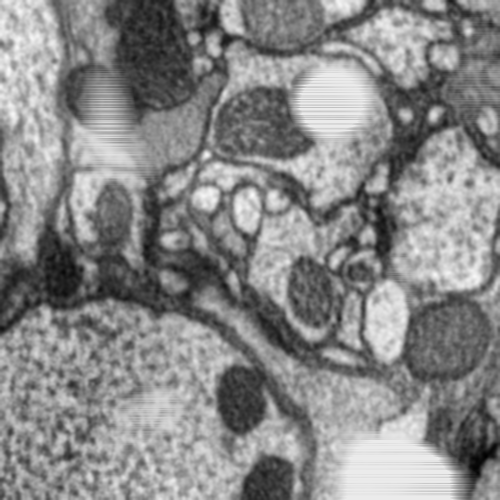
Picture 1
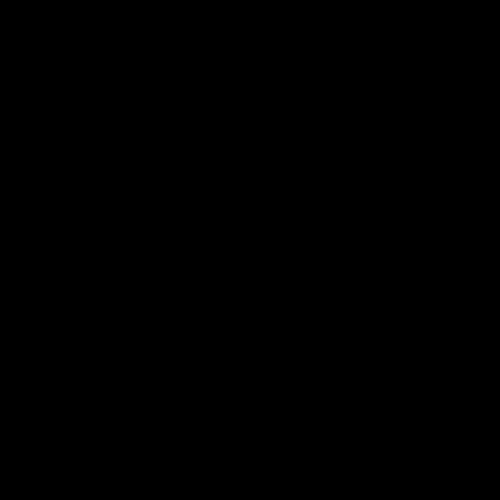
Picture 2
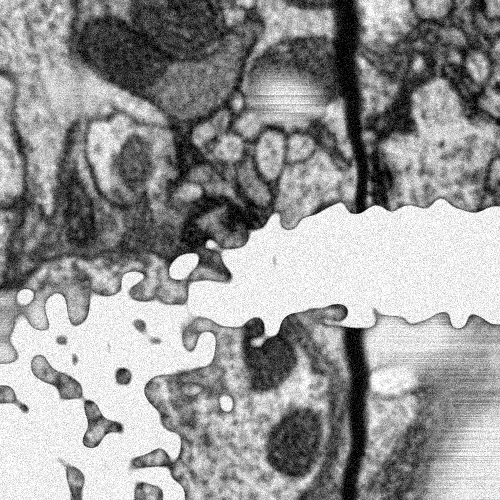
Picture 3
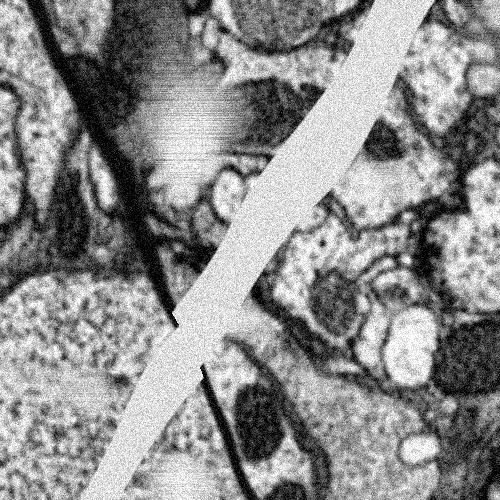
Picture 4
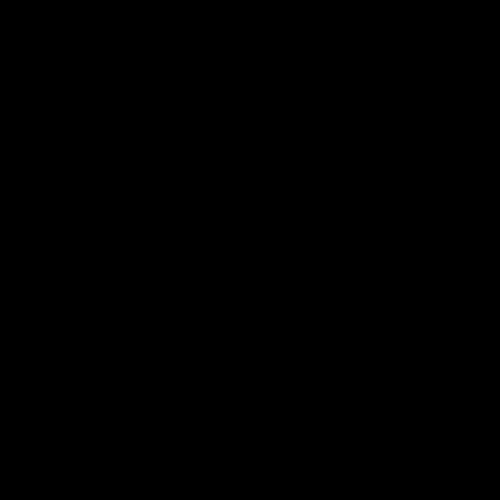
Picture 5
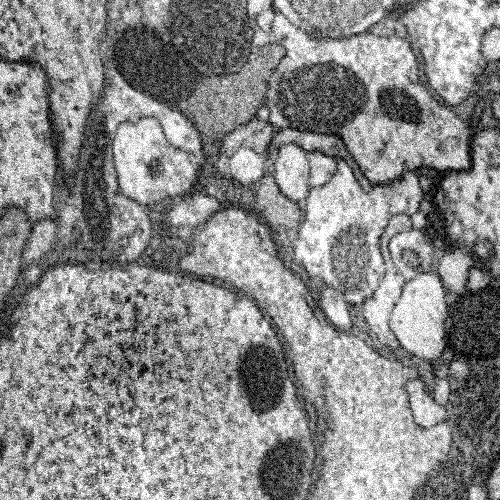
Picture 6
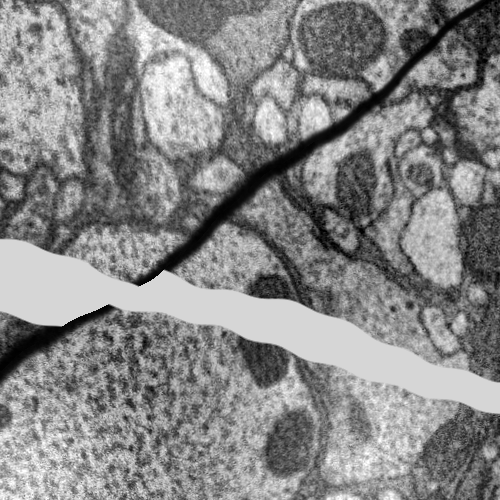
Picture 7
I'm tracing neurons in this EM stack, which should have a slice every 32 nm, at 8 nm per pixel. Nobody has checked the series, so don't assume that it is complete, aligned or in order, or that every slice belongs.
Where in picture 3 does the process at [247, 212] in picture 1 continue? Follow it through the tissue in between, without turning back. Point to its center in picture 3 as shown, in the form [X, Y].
[270, 145]

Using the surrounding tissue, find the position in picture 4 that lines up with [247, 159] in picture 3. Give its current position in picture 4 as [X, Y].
[202, 205]

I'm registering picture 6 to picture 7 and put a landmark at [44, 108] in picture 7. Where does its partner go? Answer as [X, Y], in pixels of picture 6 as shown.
[18, 160]

